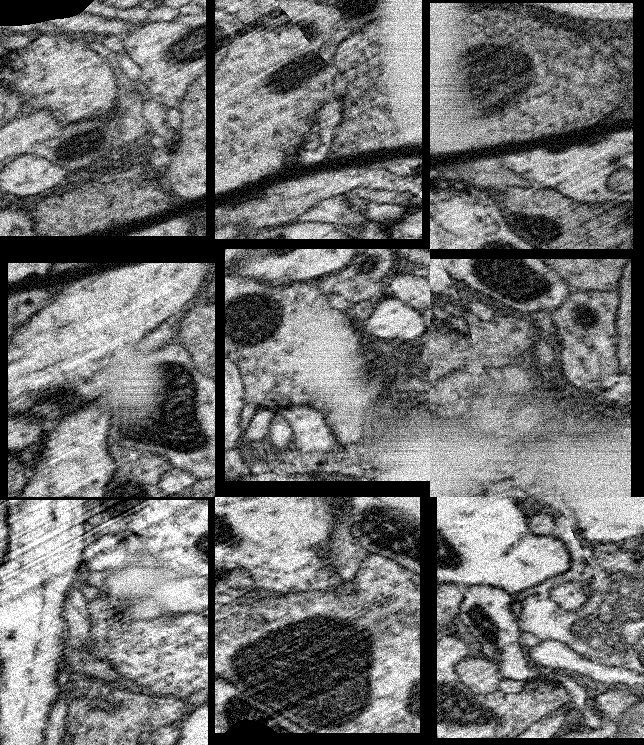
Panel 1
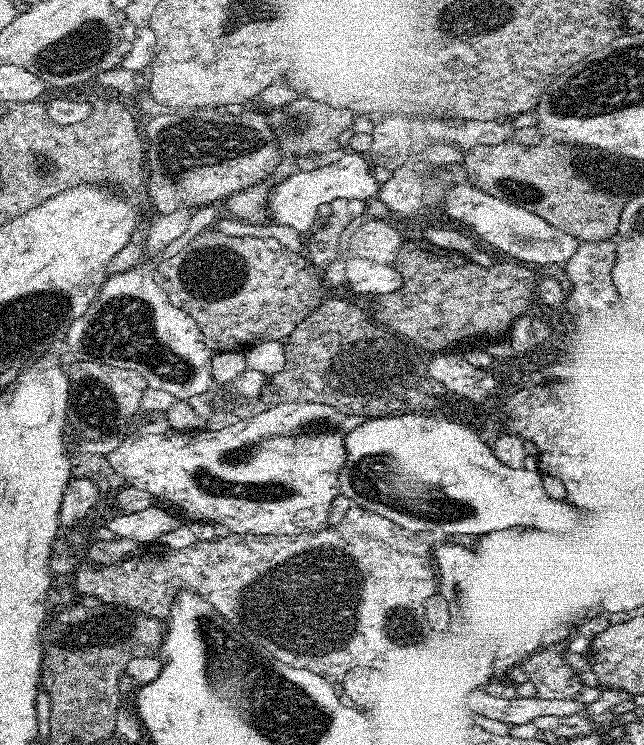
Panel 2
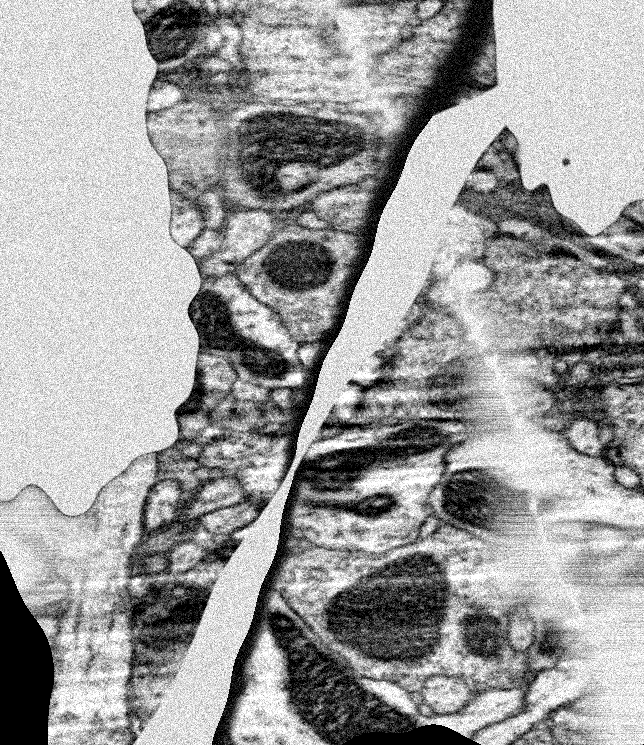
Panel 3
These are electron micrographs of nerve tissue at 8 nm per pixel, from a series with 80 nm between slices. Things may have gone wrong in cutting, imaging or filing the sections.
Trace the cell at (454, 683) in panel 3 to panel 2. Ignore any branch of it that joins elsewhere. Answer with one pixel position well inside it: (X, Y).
(365, 685)

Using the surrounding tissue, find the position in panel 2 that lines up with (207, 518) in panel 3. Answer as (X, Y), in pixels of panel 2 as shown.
(121, 525)

